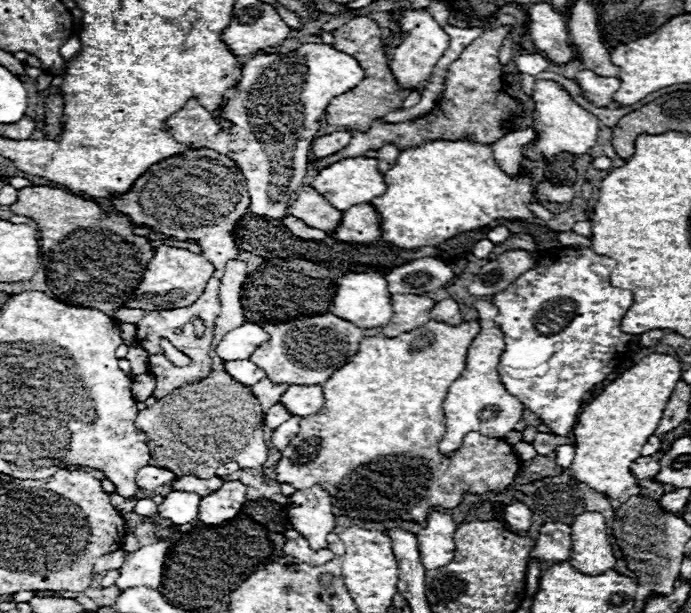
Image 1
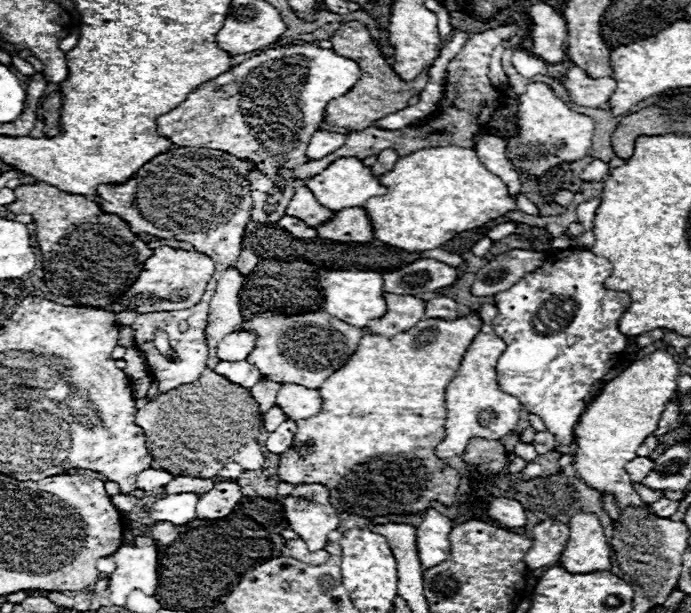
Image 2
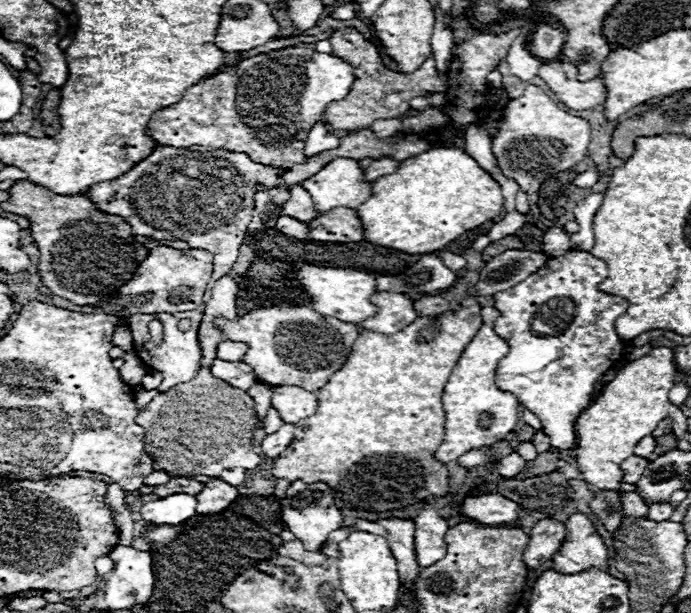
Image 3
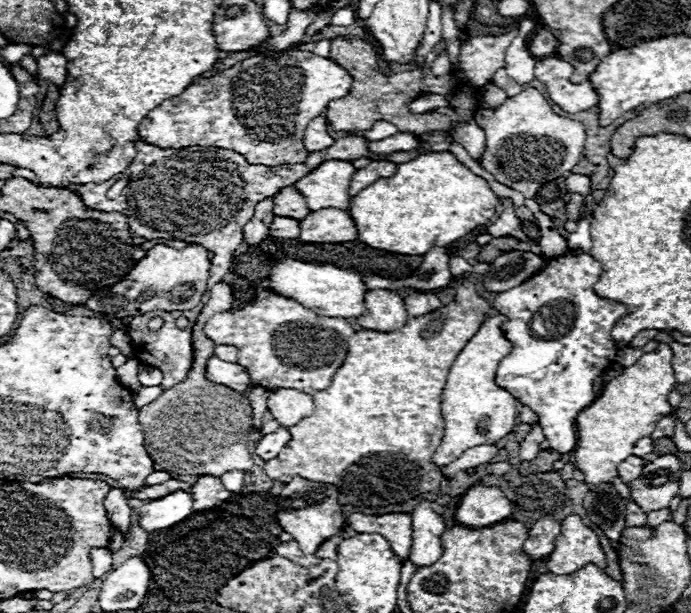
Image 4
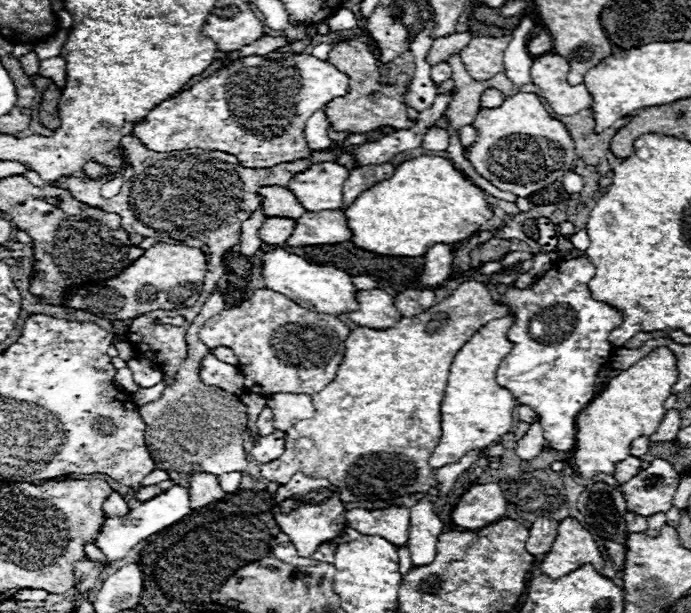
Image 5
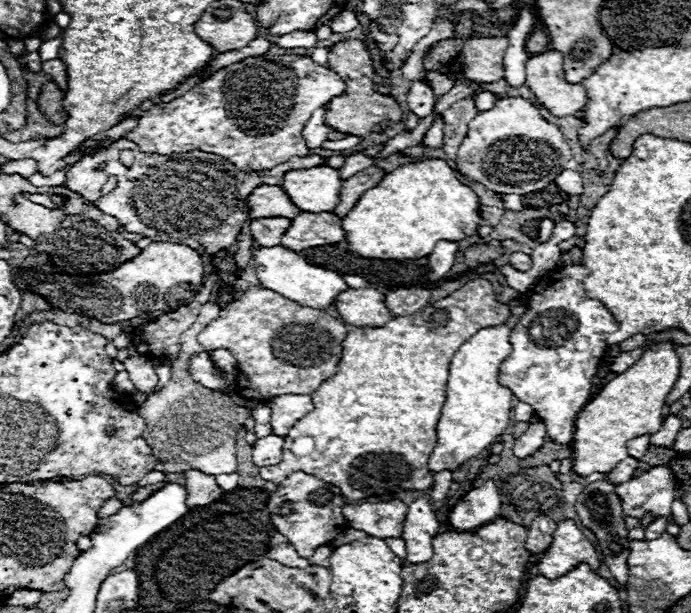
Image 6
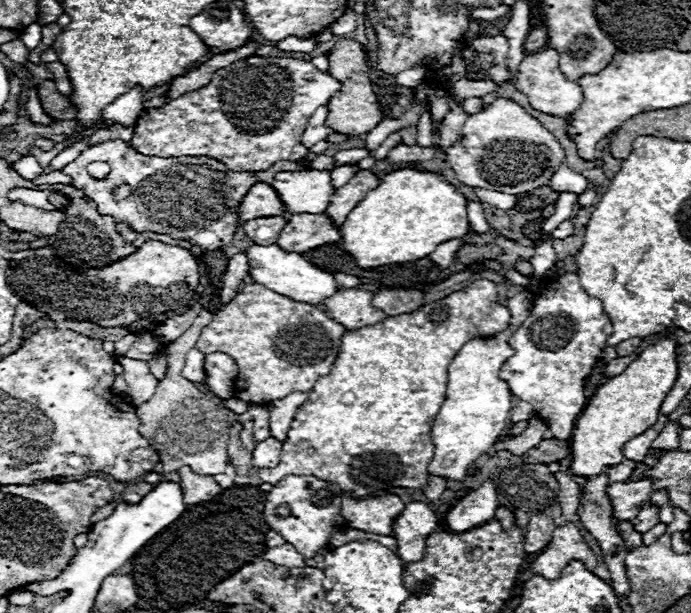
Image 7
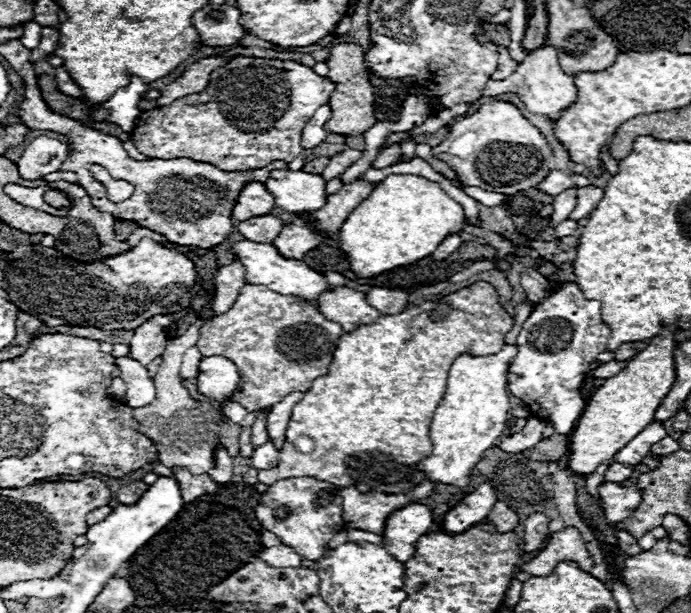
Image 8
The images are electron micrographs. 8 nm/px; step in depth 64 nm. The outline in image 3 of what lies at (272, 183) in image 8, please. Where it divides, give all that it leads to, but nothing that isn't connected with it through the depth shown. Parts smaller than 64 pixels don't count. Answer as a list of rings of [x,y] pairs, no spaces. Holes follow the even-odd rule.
[[[336,158],[328,162],[316,176],[302,182],[302,188],[312,196],[316,210],[358,208],[370,198],[370,184],[364,182],[362,168],[356,160]]]

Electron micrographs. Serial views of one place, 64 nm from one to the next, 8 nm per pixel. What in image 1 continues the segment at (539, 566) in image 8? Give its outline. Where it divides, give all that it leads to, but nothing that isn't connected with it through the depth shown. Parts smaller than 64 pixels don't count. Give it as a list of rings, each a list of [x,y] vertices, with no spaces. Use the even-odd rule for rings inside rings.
[[[584,512],[576,516],[570,528],[572,556],[568,558],[568,562],[572,562],[572,568],[584,574],[600,574],[616,566],[602,514]]]

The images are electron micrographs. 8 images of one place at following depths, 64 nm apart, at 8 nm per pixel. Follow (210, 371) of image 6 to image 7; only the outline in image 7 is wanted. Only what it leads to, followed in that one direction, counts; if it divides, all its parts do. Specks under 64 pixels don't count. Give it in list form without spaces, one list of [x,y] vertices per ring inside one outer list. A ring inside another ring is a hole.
[[[192,348],[186,354],[182,376],[188,378],[188,380],[192,380],[192,382],[202,382],[204,380],[204,354],[200,350]]]

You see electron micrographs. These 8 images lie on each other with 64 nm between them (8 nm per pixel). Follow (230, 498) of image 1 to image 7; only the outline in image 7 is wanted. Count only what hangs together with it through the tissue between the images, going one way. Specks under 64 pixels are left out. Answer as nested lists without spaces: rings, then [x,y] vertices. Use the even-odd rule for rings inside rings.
[[[182,466],[178,470],[180,476],[180,486],[184,488],[184,502],[186,504],[198,504],[198,502],[208,502],[214,496],[220,494],[220,486],[214,482],[212,476],[200,476],[194,474],[188,466]]]

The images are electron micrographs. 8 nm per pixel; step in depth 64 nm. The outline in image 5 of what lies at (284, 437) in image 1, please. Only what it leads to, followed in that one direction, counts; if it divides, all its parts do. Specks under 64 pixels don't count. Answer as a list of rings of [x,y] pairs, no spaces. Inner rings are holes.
[[[278,430],[268,436],[258,436],[250,454],[256,458],[258,464],[266,464],[266,462],[280,458],[284,452],[284,436],[286,434],[278,432]]]

